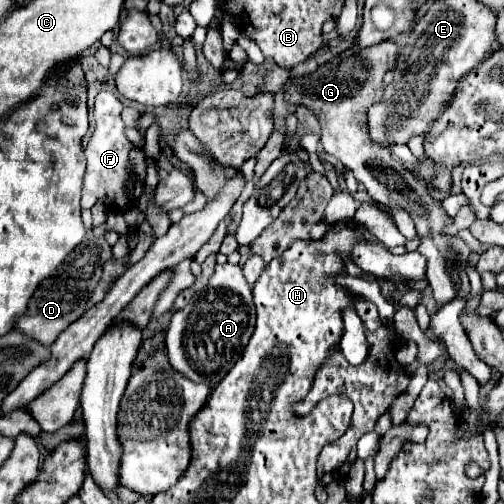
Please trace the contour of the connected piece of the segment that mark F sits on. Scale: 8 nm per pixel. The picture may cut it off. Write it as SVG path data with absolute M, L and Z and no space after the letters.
M102 91L96 97L96 131L86 147L86 175L84 175L84 187L92 191L100 203L108 205L110 209L124 209L130 203L126 181L132 175L132 161L130 161L130 149L132 143L124 135L124 123L122 123L122 103L108 91Z

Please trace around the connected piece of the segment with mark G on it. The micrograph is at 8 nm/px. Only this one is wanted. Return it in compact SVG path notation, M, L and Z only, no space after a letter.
M382 41L370 47L350 47L328 63L318 67L308 75L292 73L290 81L284 87L284 101L290 105L304 105L316 113L316 119L322 127L322 145L324 151L342 161L344 167L352 169L356 181L364 183L368 195L380 205L392 205L408 211L416 223L422 243L418 251L428 259L428 281L434 293L438 307L452 299L466 299L470 295L470 281L466 275L464 261L468 259L468 245L458 237L444 235L446 211L440 203L432 199L426 191L426 183L410 175L410 171L398 161L392 159L390 149L378 147L368 141L366 127L366 109L382 99L384 91L384 73L396 65L396 45Z

